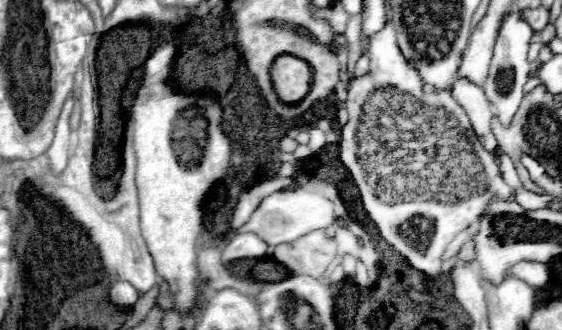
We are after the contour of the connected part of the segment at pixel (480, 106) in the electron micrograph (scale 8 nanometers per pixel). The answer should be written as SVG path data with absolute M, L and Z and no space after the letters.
M457 79L451 95L467 111L477 139L483 143L483 147L493 155L495 163L499 165L501 157L497 155L497 139L491 131L491 119L495 117L495 107L487 101L483 89L465 79Z

